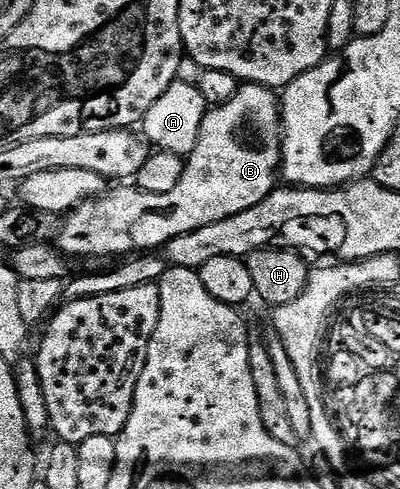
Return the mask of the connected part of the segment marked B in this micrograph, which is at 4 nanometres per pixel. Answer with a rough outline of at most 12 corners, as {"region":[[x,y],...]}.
{"region":[[237,85],[182,180],[120,184],[54,242],[120,260],[238,216],[278,186],[281,99]]}

